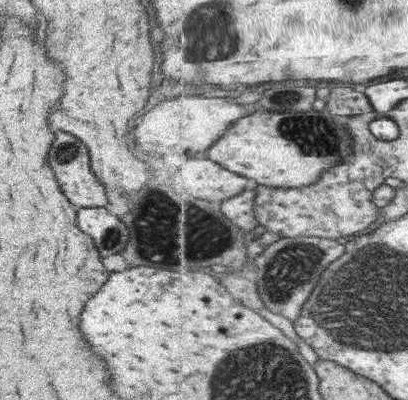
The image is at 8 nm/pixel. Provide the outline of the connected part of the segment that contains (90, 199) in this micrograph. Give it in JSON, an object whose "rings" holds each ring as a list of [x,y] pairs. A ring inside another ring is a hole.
{"rings":[[[57,131],[53,145],[49,147],[49,167],[55,173],[55,179],[59,179],[59,189],[65,193],[67,201],[71,205],[79,208],[104,208],[107,205],[107,198],[104,195],[102,183],[95,177],[91,171],[90,163],[87,157],[87,149],[77,141],[75,137],[69,137],[67,133]]]}

